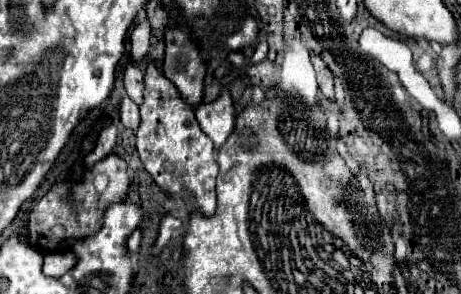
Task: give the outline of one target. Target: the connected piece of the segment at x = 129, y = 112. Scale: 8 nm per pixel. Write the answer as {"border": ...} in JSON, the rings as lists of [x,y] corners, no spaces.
{"border":[[[129,97],[123,99],[121,103],[121,111],[119,111],[119,117],[121,117],[121,123],[131,129],[131,131],[137,131],[139,125],[141,125],[141,115],[139,115],[139,105],[133,103]]]}

